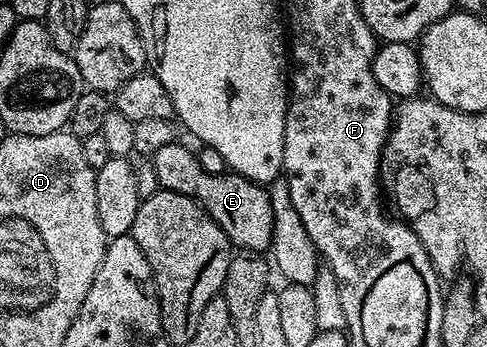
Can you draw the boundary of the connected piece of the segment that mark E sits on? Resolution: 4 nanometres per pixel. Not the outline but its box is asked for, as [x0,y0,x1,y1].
[152,140,274,255]

